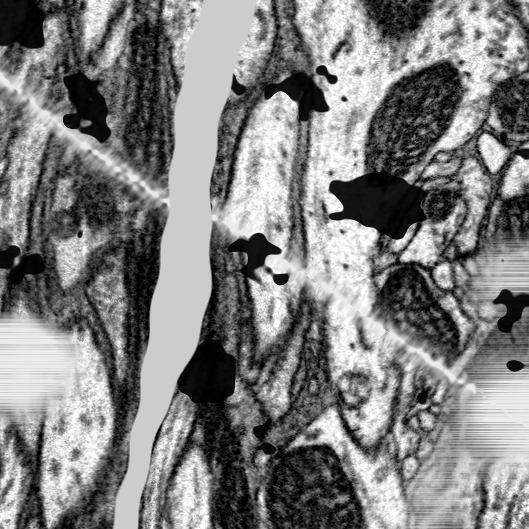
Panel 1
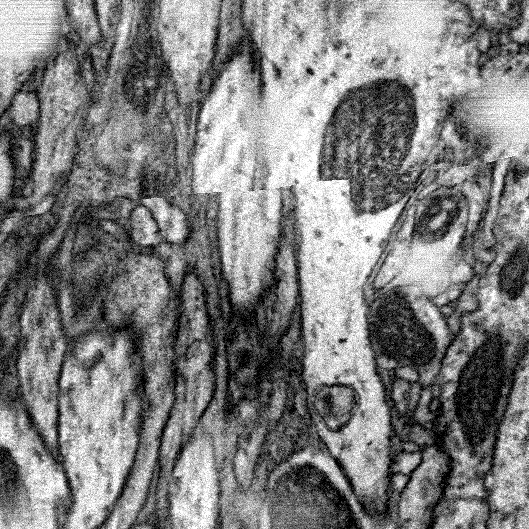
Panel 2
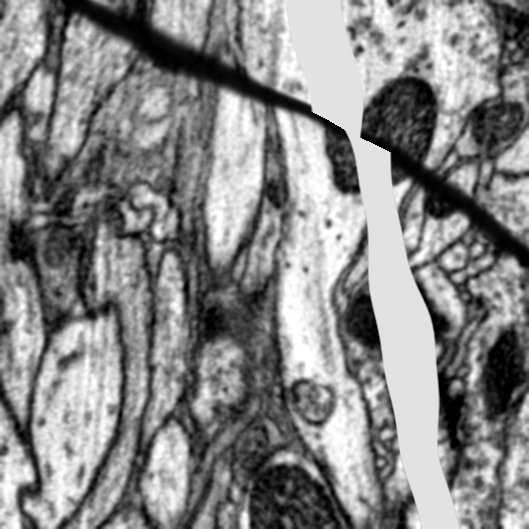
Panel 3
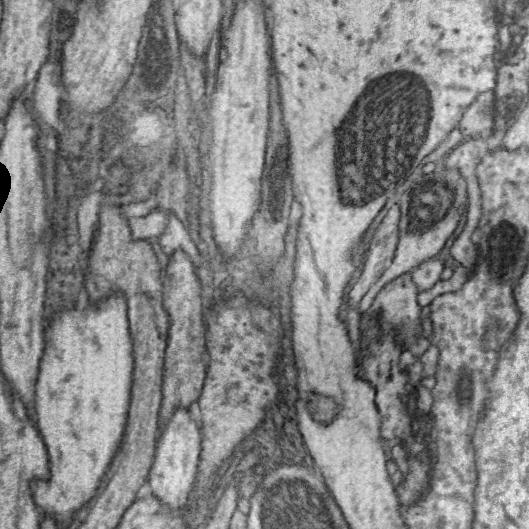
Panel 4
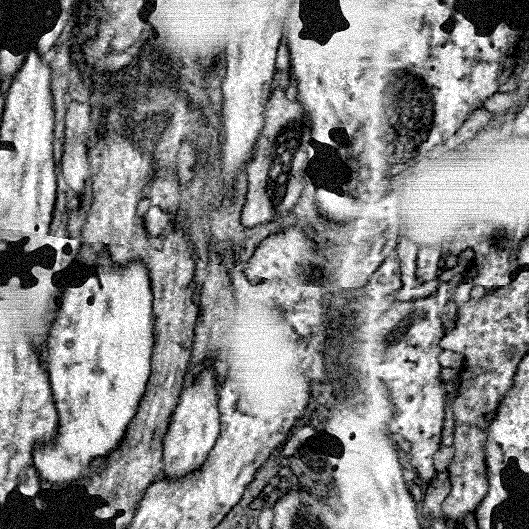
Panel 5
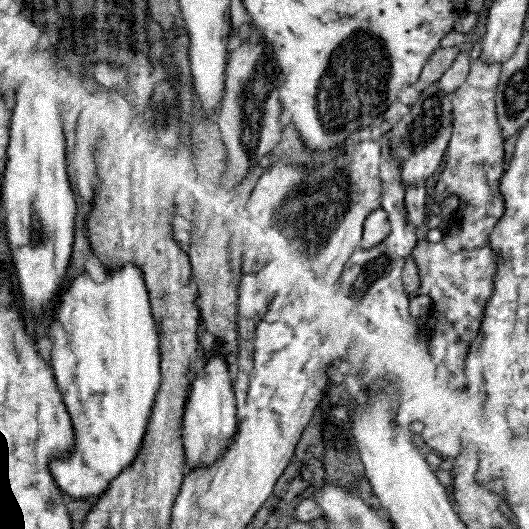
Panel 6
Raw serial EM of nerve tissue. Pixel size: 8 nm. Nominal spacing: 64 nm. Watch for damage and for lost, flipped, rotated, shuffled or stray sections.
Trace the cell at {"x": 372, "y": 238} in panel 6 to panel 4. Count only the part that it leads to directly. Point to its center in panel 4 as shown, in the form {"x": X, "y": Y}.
{"x": 396, "y": 307}

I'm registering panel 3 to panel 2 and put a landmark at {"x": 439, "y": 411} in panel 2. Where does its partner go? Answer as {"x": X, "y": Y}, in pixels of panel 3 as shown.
{"x": 458, "y": 397}

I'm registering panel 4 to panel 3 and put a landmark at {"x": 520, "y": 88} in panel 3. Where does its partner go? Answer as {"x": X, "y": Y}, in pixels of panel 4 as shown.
{"x": 516, "y": 79}

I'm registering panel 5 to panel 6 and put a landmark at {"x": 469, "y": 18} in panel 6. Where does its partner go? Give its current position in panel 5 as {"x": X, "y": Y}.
{"x": 513, "y": 79}

